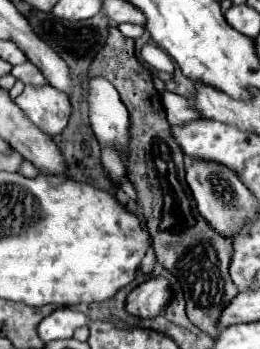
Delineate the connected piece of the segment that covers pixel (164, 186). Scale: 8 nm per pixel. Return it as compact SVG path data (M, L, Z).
M110 27L104 49L90 65L90 77L94 77L94 67L98 67L98 75L116 87L122 103L130 111L132 157L126 163L128 179L138 191L138 203L148 219L146 227L152 237L156 259L174 277L178 277L186 297L186 313L190 321L198 329L208 327L206 331L218 333L218 319L224 307L230 305L234 295L238 295L238 289L228 273L232 243L212 231L196 209L192 191L186 183L184 153L170 135L170 123L166 121L166 111L162 107L160 93L154 89L150 71L134 57L134 41L126 39L116 27Z

